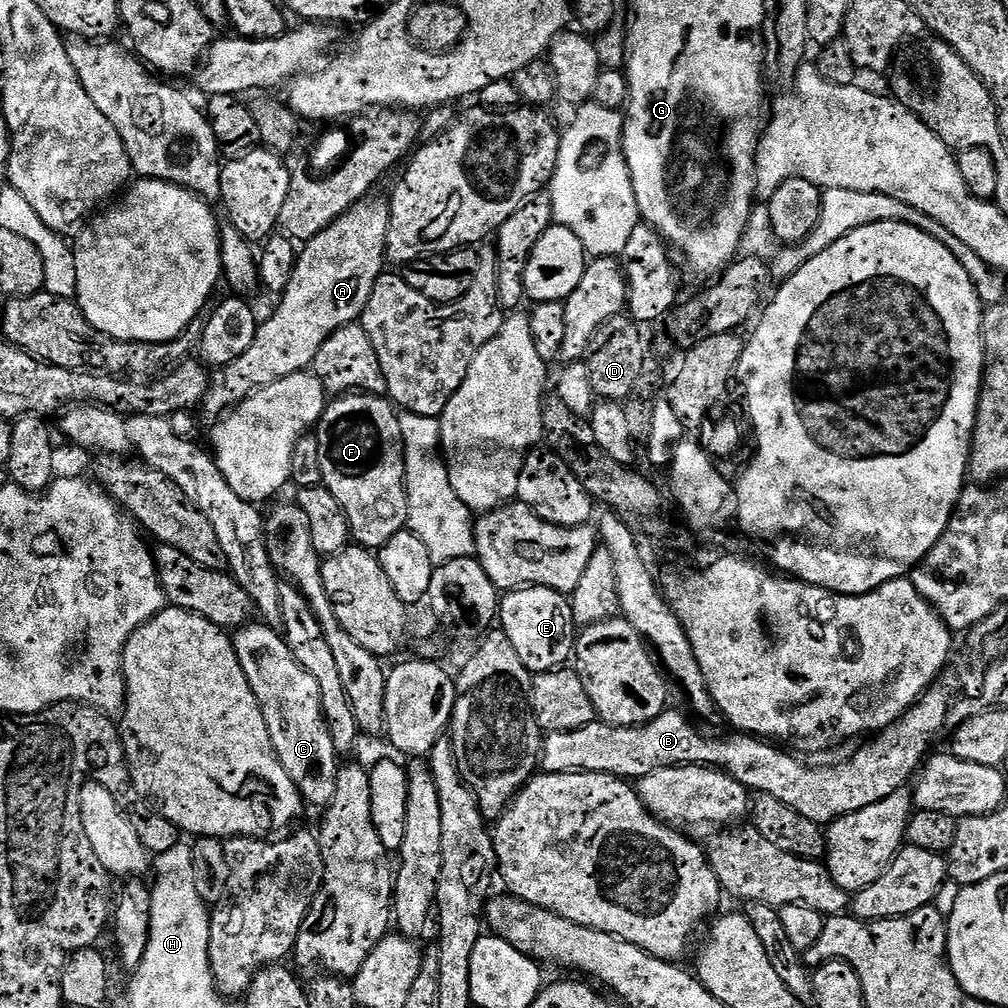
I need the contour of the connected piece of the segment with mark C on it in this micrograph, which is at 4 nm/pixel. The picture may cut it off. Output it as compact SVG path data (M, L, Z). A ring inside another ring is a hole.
M249 622L231 633L242 674L246 674L246 682L250 682L254 698L258 698L258 706L262 710L262 718L266 718L266 730L270 730L270 742L278 754L278 762L282 762L286 774L290 774L304 797L305 805L312 807L313 804L317 810L323 810L334 798L342 760L334 746L334 738L330 738L322 710L322 693L318 690L314 674L306 674L294 654L290 654L290 646L283 635L267 622L256 623Z

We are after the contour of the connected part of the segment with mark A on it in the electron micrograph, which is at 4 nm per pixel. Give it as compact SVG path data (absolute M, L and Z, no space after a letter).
M372 199L359 200L346 214L326 226L322 234L310 238L299 249L290 286L279 297L280 305L273 310L272 317L257 327L250 350L211 377L202 401L206 415L219 418L259 388L311 369L318 350L322 350L322 342L342 326L359 321L366 302L370 302L374 282L385 271L392 217L387 199Z

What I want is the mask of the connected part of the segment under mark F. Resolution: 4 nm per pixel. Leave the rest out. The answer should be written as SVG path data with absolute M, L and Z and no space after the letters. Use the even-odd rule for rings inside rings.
M340 394L335 397L336 400L325 407L324 412L320 415L320 423L315 425L314 435L318 438L318 459L322 461L322 478L324 479L323 487L338 498L338 506L346 514L348 524L352 528L352 540L361 548L369 550L379 550L394 538L394 534L405 531L408 526L408 491L404 481L404 443L402 442L402 426L400 425L400 412L394 407L391 400L380 394Z

